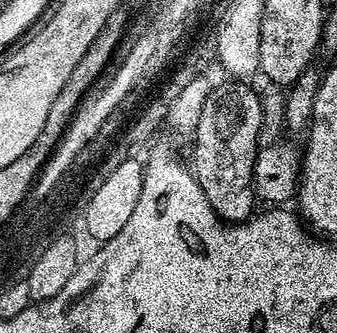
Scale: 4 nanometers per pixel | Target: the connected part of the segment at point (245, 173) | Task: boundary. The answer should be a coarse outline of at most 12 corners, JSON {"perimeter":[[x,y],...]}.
{"perimeter":[[210,95],[193,177],[226,222],[254,215],[261,100]]}

